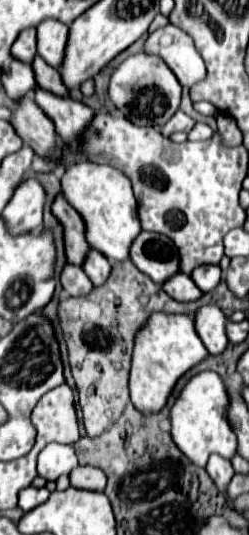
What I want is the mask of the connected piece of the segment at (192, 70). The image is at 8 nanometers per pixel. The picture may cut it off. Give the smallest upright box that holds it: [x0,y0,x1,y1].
[142,25,206,87]

